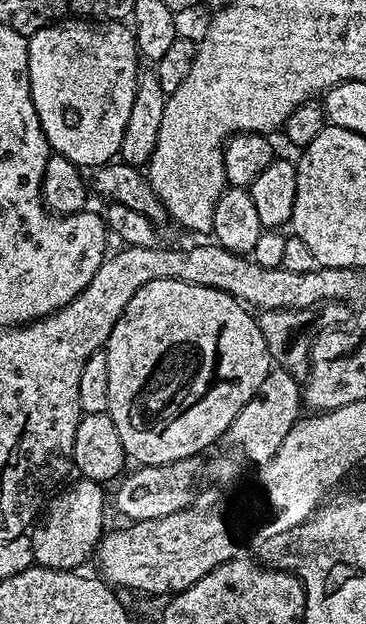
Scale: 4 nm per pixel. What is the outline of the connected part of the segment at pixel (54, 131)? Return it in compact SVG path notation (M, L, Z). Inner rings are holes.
M57 20L28 37L30 94L49 149L55 155L70 158L81 170L95 170L115 161L122 146L122 134L126 134L126 122L130 118L130 106L134 106L136 80L141 71L142 57L136 50L136 33L119 20Z

